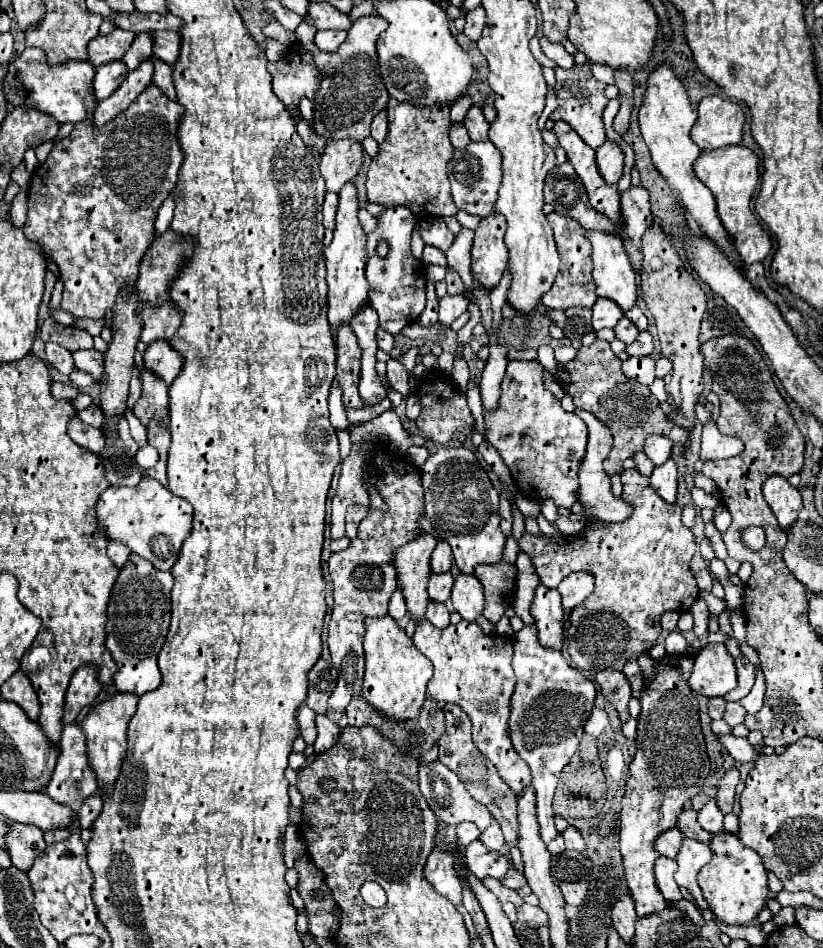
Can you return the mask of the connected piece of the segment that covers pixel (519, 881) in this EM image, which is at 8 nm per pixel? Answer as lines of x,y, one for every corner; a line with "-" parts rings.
510,867
510,869
508,869
508,873
506,873
506,875
504,875
500,881
502,881
502,885
506,885
508,889
514,889
514,891
526,885
524,875
520,875
520,873
518,873
514,867

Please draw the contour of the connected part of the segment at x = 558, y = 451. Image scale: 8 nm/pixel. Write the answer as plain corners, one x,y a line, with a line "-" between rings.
510,361
506,377
502,381
500,407
494,413
484,413
486,439
496,447
504,463
508,465
514,485
522,495
546,499
552,497
556,505
572,507
578,491
578,463
586,453
586,425
574,415
566,413
560,401
544,385
544,367
536,361

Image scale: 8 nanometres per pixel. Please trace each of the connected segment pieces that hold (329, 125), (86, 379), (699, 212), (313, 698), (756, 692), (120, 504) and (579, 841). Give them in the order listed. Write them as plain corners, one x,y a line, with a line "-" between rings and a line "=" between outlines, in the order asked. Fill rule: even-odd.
376,15
360,17
354,27
350,27
346,41
332,53
318,51
314,36
317,32
312,25
302,23
296,29
296,39
306,51
312,53
316,69
324,75
320,81
320,91
316,91
314,97
314,131
326,139
354,139
362,141
370,135
370,123
372,117
382,111
382,107
388,105
388,91
382,83
378,63
376,63
376,51
374,43
378,39
378,33
386,29
386,21
378,19
=
72,371
70,373
70,381
72,381
72,385
76,385
76,387
90,387
90,385
94,385
96,383
96,379
92,377
92,375
88,375
88,373
82,373
82,371
=
666,63
658,65
648,81
646,81
646,93
644,93
644,101
638,113
638,123
640,123
640,133
650,149
652,161
656,165
656,169
660,171
660,175
666,179
666,183
670,185
670,189
676,191
680,205
684,207
684,211
688,213
688,217
716,243
720,245
720,249
736,263
742,265
742,261
738,259
738,253
734,251
734,243
730,243
730,239
726,239
726,231
722,231
720,223
718,223
718,215
714,211
714,195
710,193
710,189
700,183
700,179
694,175
694,161
700,155
700,147
690,139
690,129
696,123
696,109
688,97
688,91
684,89
682,81
678,79
678,75
674,73
674,69
=
318,659
318,663
312,667
308,679
310,679
310,683
308,683
306,705
316,713
326,715
328,697
332,695
332,691
336,687
336,667
326,659
=
756,671
756,683
754,683
752,691
740,701
740,705
748,713
758,713
762,709
762,703
764,703
764,675
762,675
762,671
=
144,477
138,487
108,487
98,499
96,513
108,539
122,541
132,553
150,561
160,571
172,569
192,527
192,507
150,477
=
568,827
568,829
562,833
562,837
564,837
564,841
566,841
568,849
580,851
580,853
584,853
584,851
586,851
586,843
584,843
584,839
582,839
582,835
578,833
578,829
576,829
576,827

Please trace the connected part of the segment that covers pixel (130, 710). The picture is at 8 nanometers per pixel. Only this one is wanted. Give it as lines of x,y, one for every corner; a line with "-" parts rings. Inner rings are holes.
118,693
116,697
96,705
90,709
90,713
84,717
84,721
80,723
84,735
86,735
86,757
88,757
88,765
96,775
96,783
98,783
98,793
100,795
110,795
110,791
114,789
114,783
120,775
122,769
122,761
126,757
128,751
128,741
126,741
126,729
128,723
136,711
136,703
138,697
136,695
126,695
126,693

